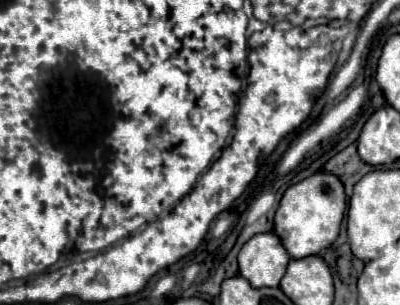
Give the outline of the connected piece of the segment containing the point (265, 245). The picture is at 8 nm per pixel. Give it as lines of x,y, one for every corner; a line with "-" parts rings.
273,232
255,234
239,252
239,274
247,278
253,288
277,288
289,260
289,254

